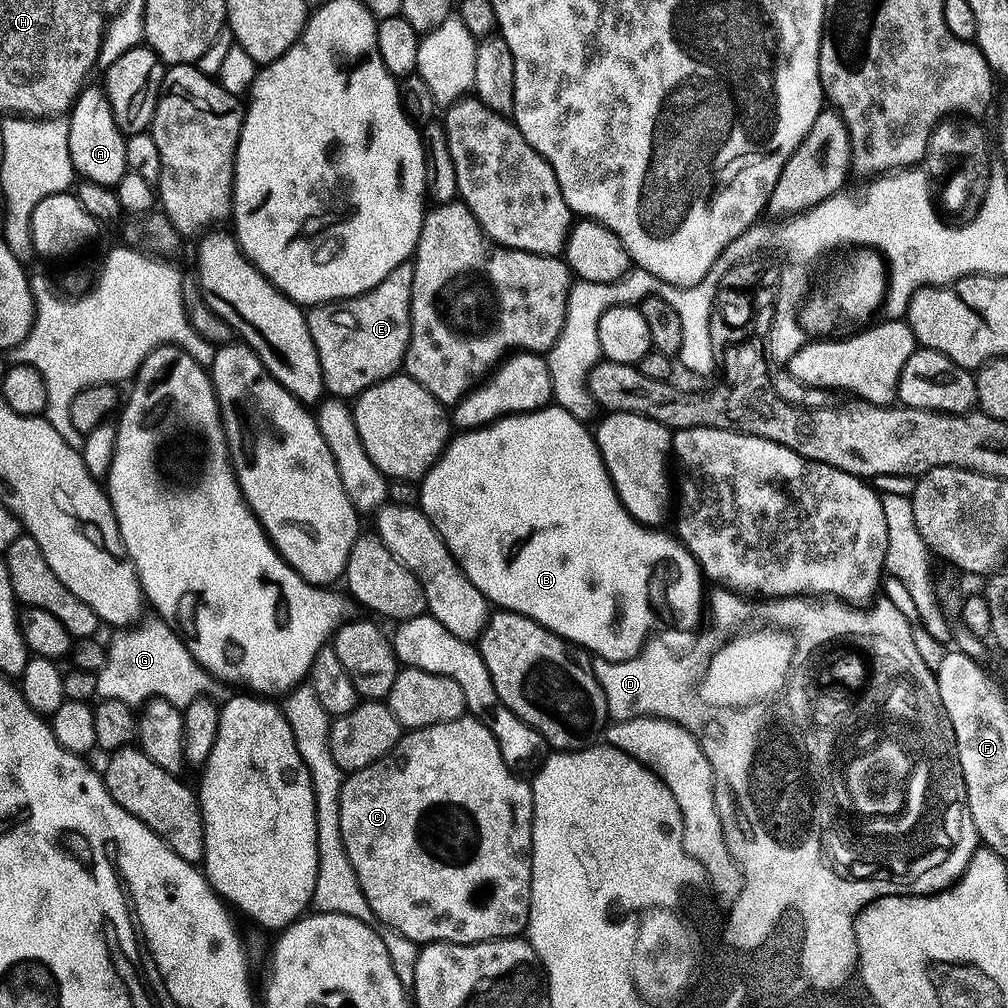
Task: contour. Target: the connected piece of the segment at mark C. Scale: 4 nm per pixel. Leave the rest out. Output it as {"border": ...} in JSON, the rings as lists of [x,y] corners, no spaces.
{"border":[[[465,714],[461,716],[459,720],[451,720],[450,722],[442,722],[434,726],[414,728],[405,731],[397,744],[393,746],[385,756],[381,757],[380,760],[366,765],[365,768],[349,771],[347,775],[345,775],[342,794],[340,795],[340,829],[342,830],[342,842],[344,843],[346,854],[350,858],[350,866],[354,866],[354,874],[358,878],[360,889],[368,903],[368,911],[373,917],[376,915],[377,918],[388,927],[388,930],[397,932],[398,934],[406,934],[406,938],[416,941],[416,943],[421,946],[425,944],[435,944],[437,942],[447,942],[449,944],[479,944],[481,940],[516,938],[527,929],[528,907],[532,901],[532,785],[527,779],[523,780],[522,777],[515,776],[512,772],[515,771],[513,771],[510,765],[502,758],[502,750],[494,738],[494,734],[490,734],[490,730],[481,720]]]}

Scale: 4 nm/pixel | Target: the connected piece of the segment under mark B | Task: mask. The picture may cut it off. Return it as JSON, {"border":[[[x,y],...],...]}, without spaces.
{"border":[[[545,406],[535,412],[503,415],[485,427],[461,431],[456,434],[460,436],[453,435],[449,439],[444,451],[440,453],[440,459],[419,481],[418,507],[426,514],[426,518],[430,518],[430,522],[438,530],[442,542],[446,542],[450,554],[456,559],[466,578],[470,578],[474,587],[497,609],[529,616],[531,620],[537,620],[542,627],[549,628],[569,644],[587,650],[593,657],[607,660],[610,656],[626,656],[632,660],[640,655],[646,644],[644,639],[650,636],[650,630],[644,626],[644,616],[653,616],[649,612],[644,612],[644,596],[632,596],[632,592],[644,592],[644,588],[665,588],[670,590],[668,600],[672,600],[675,592],[680,592],[680,600],[684,600],[688,593],[703,593],[705,581],[702,579],[700,565],[679,539],[671,535],[668,537],[664,530],[653,530],[651,527],[643,526],[620,503],[620,497],[617,496],[604,467],[595,435],[588,427],[585,421],[574,418],[565,408]]]}

